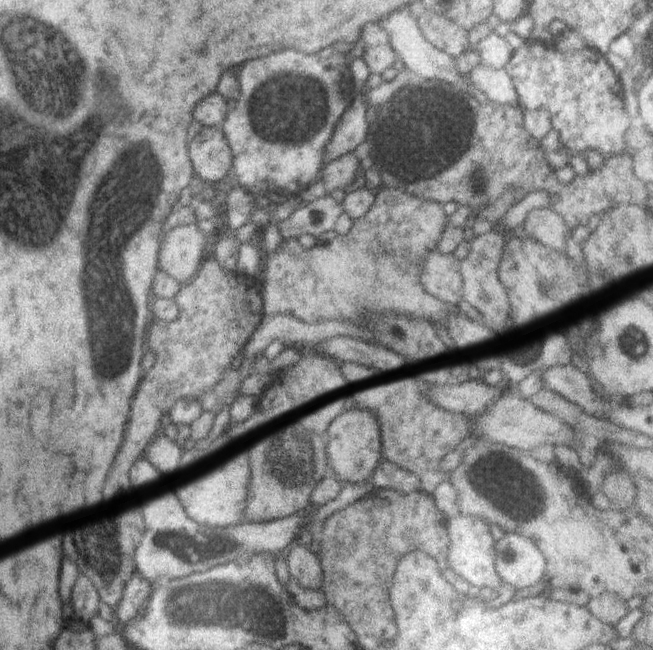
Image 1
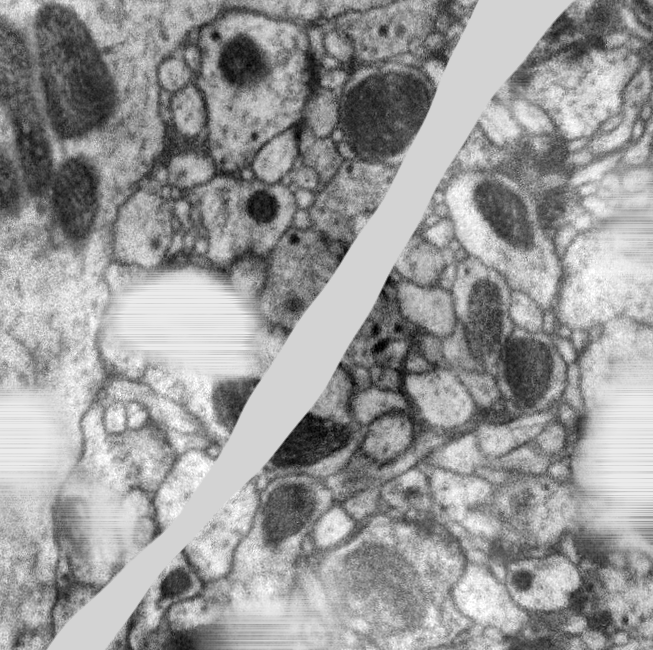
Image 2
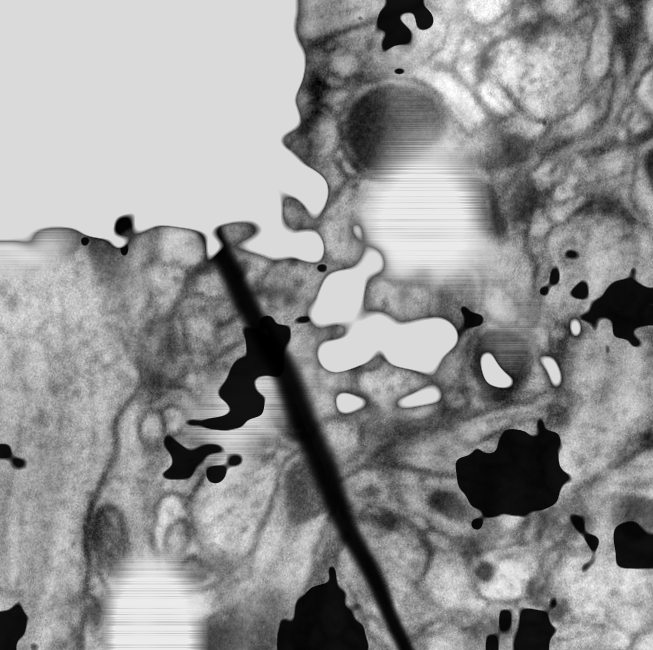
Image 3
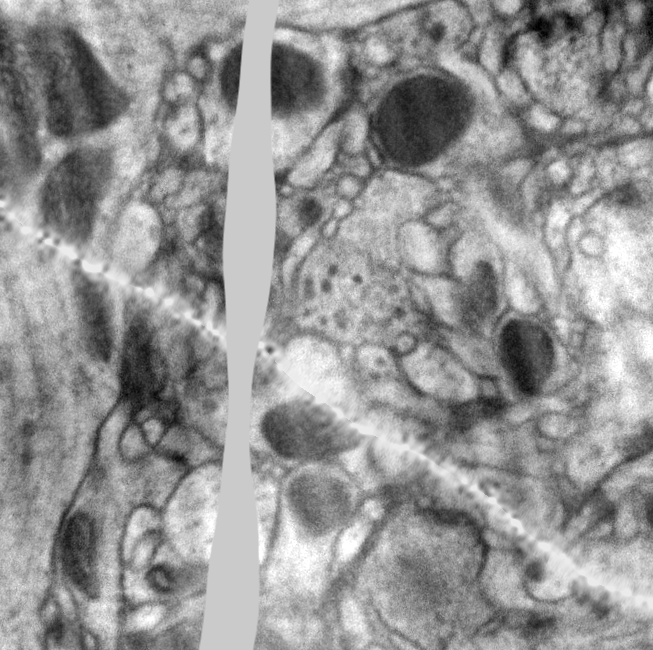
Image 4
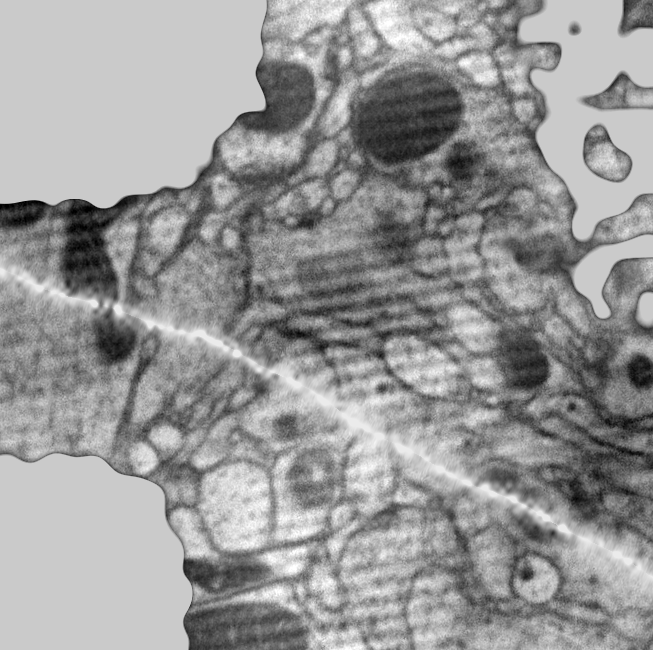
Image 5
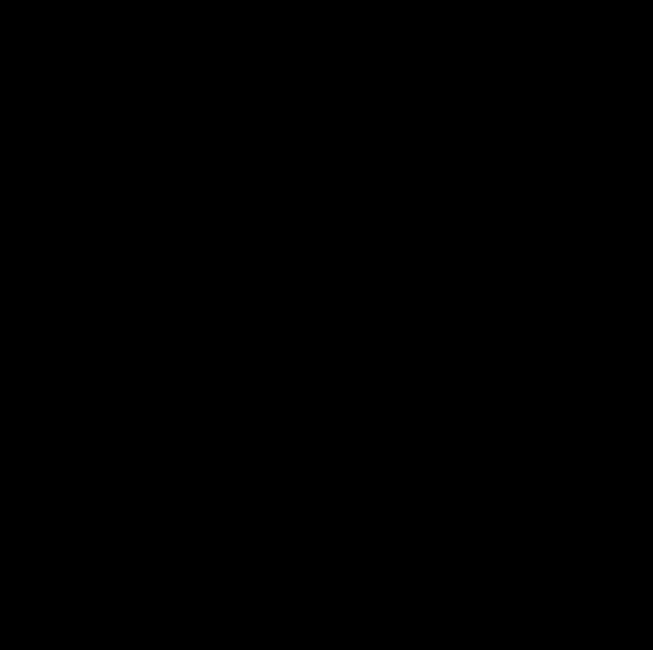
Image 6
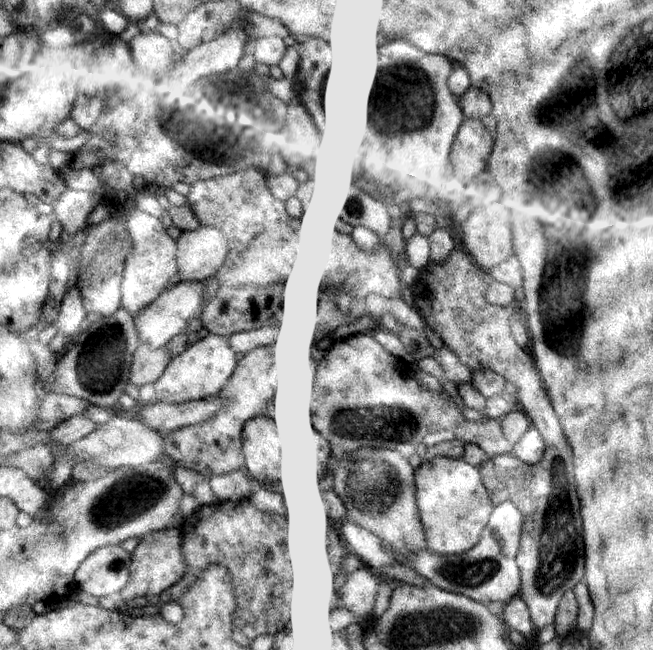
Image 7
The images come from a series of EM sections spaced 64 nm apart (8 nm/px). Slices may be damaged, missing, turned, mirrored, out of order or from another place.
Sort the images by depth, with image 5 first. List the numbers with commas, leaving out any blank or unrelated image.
5, 1, 7, 4, 3, 2

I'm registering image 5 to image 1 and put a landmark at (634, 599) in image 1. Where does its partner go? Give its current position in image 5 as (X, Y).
(651, 615)

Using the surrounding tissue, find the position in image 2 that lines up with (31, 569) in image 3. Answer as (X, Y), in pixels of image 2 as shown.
(2, 558)

